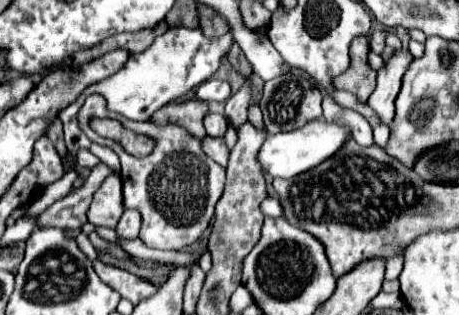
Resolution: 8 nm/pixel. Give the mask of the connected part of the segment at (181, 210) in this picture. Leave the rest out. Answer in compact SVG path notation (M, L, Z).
M93 93L85 99L85 105L81 107L77 121L83 133L101 145L107 145L115 149L115 153L121 159L121 179L123 179L123 199L127 207L133 207L141 213L143 225L139 231L139 239L153 249L183 249L191 243L195 243L203 231L209 227L215 203L223 195L225 185L225 169L209 159L203 149L201 141L191 137L185 129L177 125L165 125L155 127L149 121L131 121L123 119L121 125L125 129L131 129L135 133L141 133L155 141L153 151L147 157L133 157L129 155L115 139L107 139L97 135L89 129L91 117L111 117L117 119L119 113L113 113L107 109L105 99L99 93Z

